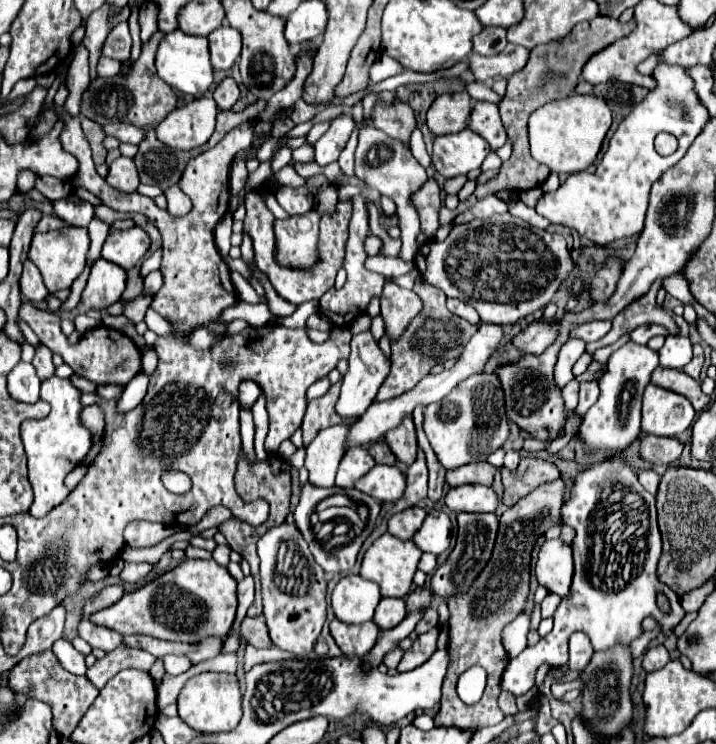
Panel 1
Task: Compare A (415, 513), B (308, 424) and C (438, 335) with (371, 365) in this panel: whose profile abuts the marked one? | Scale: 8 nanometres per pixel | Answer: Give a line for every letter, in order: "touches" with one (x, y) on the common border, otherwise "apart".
A: apart
B: touches (336, 402)
C: touches (384, 380)

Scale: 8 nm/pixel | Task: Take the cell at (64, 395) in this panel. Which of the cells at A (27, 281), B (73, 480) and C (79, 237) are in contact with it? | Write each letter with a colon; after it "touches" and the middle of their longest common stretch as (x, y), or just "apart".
A: apart
B: touches (66, 475)
C: apart

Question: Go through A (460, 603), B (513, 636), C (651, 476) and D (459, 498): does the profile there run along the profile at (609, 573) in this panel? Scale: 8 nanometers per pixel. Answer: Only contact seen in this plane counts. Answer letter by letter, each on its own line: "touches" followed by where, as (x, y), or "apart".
A: touches (502, 674)
B: touches (519, 653)
C: touches (644, 487)
D: apart

